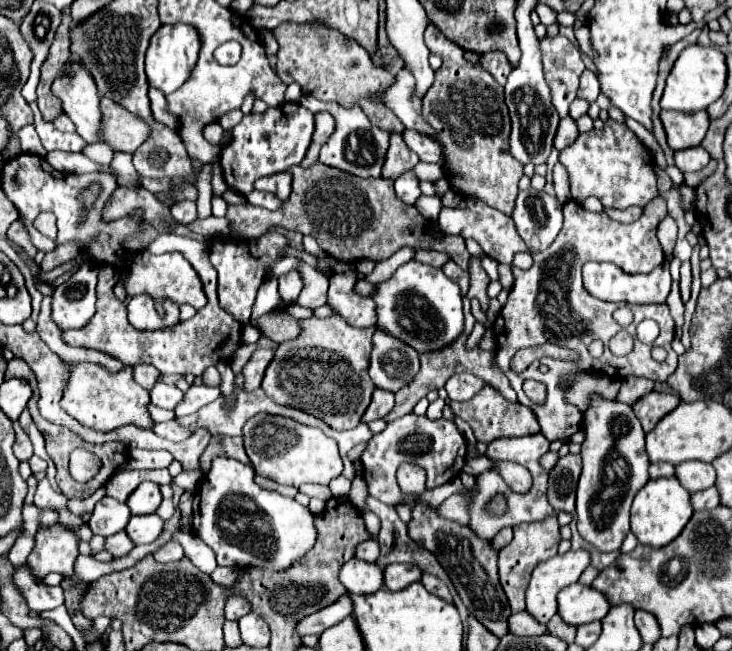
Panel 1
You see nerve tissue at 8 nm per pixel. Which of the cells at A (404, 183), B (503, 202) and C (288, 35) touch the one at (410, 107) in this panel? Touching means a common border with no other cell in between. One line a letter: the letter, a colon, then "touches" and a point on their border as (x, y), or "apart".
A: apart
B: touches (428, 120)
C: touches (389, 106)

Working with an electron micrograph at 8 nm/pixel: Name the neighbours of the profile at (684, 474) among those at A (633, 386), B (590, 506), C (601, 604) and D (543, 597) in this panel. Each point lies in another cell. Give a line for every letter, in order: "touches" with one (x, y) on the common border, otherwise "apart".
A: apart
B: apart
C: apart
D: apart

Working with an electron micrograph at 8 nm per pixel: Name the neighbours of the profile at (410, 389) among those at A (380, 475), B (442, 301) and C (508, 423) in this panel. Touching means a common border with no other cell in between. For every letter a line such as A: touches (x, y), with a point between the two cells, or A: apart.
A: touches (399, 417)
B: touches (457, 337)
C: touches (501, 393)

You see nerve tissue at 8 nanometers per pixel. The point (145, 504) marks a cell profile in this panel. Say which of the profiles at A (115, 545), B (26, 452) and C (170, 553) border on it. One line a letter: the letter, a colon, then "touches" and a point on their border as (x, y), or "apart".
A: apart
B: apart
C: apart

